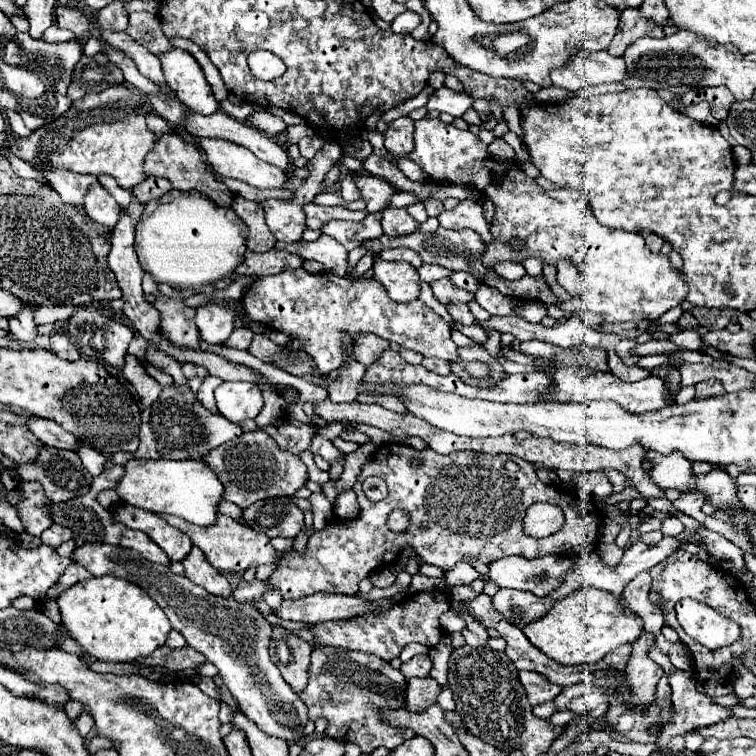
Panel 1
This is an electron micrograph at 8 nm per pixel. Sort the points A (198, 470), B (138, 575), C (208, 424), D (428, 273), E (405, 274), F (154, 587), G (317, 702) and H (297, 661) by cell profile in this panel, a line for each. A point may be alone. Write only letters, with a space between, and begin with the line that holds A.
A
B F
C
D
E
G
H

